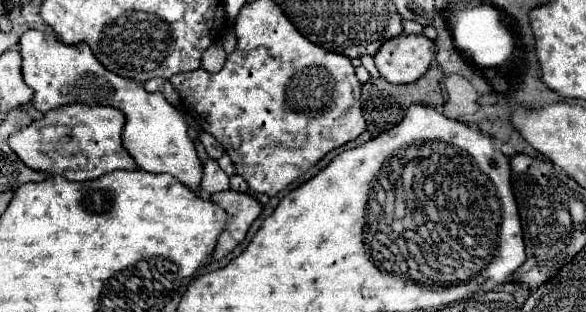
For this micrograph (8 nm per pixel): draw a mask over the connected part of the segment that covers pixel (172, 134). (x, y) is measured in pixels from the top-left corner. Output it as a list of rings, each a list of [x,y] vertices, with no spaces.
[[[41,30],[23,32],[19,38],[19,52],[23,58],[23,80],[27,86],[33,88],[33,106],[39,112],[45,114],[73,102],[119,108],[121,112],[125,112],[127,118],[123,130],[123,146],[133,156],[137,166],[153,174],[171,174],[193,192],[199,190],[203,164],[197,158],[193,140],[187,134],[189,126],[185,122],[185,114],[175,110],[163,98],[163,94],[149,94],[143,90],[141,84],[103,70],[103,64],[99,64],[87,44],[67,46],[59,38],[47,36],[47,32]]]

